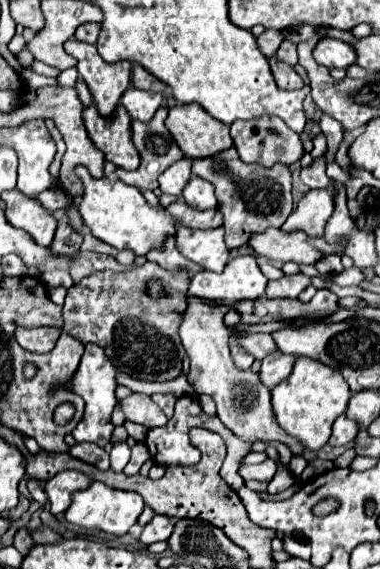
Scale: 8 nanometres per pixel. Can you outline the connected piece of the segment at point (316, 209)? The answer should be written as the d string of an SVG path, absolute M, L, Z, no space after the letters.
M310 190L288 216L280 230L284 232L304 232L308 236L324 236L324 224L334 210L332 190Z

